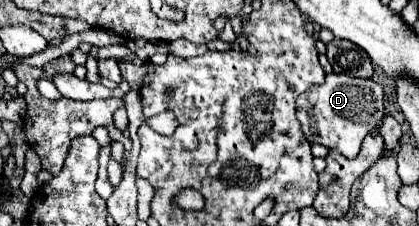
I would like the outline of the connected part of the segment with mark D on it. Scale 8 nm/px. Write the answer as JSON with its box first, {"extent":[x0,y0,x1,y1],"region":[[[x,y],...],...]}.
{"extent":[296,73,384,159],"region":[[[330,73],[320,87],[312,87],[312,91],[298,95],[296,117],[302,123],[308,141],[336,149],[344,157],[354,159],[364,137],[376,131],[384,121],[384,89],[372,79],[354,79]]]}

